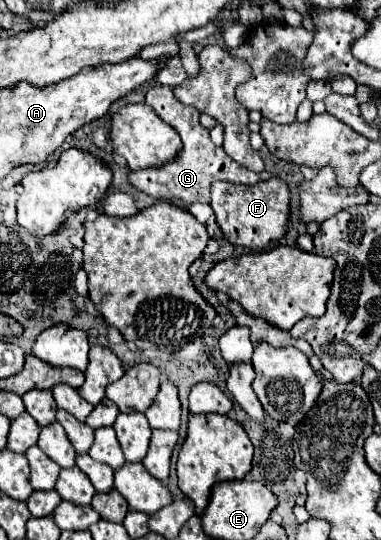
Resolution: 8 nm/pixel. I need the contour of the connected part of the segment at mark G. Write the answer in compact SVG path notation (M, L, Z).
M167 85L151 87L147 91L145 103L151 105L155 109L155 113L181 135L183 151L179 153L179 157L175 161L161 165L155 171L153 169L131 171L129 181L135 189L139 189L155 199L165 199L165 201L181 199L183 203L191 205L191 203L209 203L209 187L215 181L229 181L229 183L243 183L243 185L255 185L259 181L259 175L255 171L249 171L243 165L237 165L237 161L233 161L223 151L223 147L217 147L211 143L209 131L199 125L197 109L191 109L191 107L179 103L175 99L171 87L167 87Z

